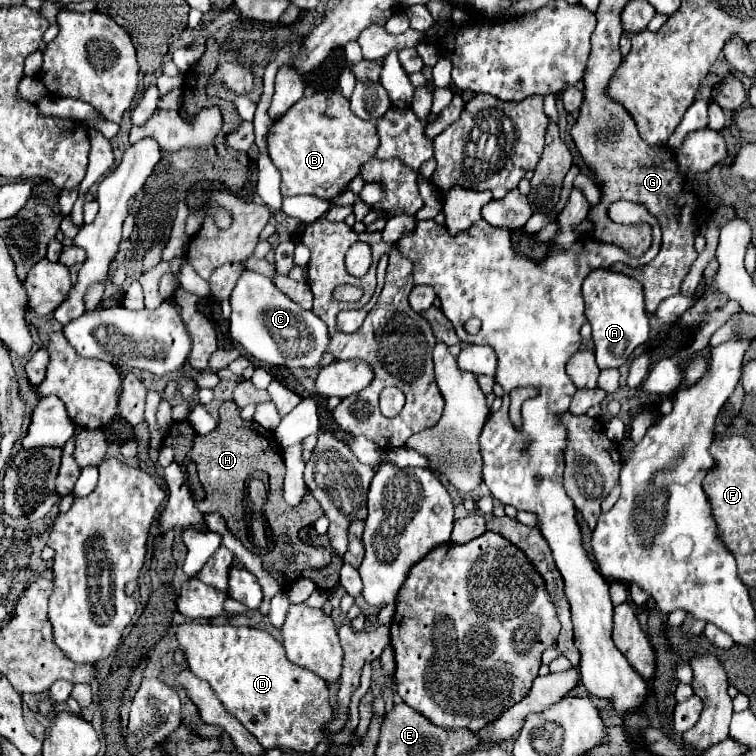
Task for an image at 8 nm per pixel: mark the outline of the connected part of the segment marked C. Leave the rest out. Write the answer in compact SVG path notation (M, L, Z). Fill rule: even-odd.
M245 270L231 294L231 306L231 338L253 358L285 368L321 368L321 360L331 340L327 324L315 316L313 310L301 308L279 292L271 278Z

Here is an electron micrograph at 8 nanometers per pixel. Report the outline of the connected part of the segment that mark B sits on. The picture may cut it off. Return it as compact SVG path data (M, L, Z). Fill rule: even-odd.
M319 92L303 96L285 116L273 122L267 134L269 154L281 172L281 194L313 194L333 200L357 176L363 162L375 156L379 136L375 122L361 120L349 108L349 100L339 92Z

